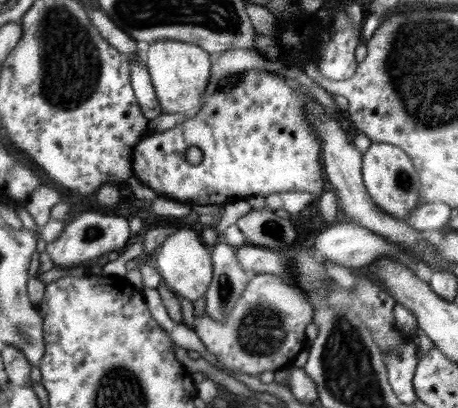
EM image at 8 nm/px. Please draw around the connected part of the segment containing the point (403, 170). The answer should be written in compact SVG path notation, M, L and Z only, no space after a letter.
M372 142L363 152L362 178L372 200L390 216L404 221L423 201L419 193L420 181L409 156L398 146Z

